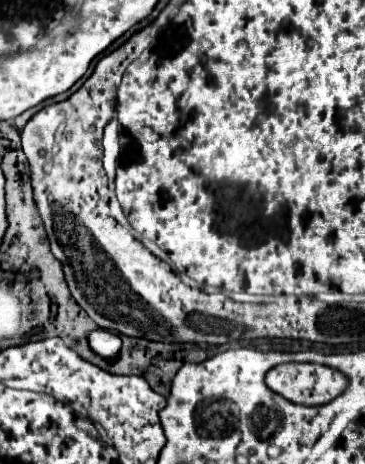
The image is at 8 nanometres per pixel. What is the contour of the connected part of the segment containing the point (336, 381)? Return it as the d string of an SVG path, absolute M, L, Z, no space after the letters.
M286 362L286 364L274 366L266 374L266 384L270 384L274 392L282 394L284 398L288 398L294 404L320 406L320 404L328 404L330 400L334 400L336 396L340 396L346 390L346 386L348 386L348 378L340 370L330 368L330 366L324 366L324 364Z

